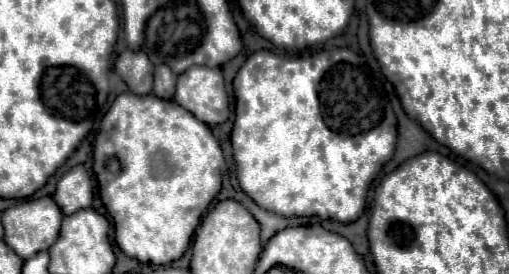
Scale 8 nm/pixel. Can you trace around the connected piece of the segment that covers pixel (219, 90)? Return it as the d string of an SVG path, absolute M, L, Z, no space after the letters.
M191 66L179 76L175 94L179 106L209 126L229 120L229 98L219 68Z

